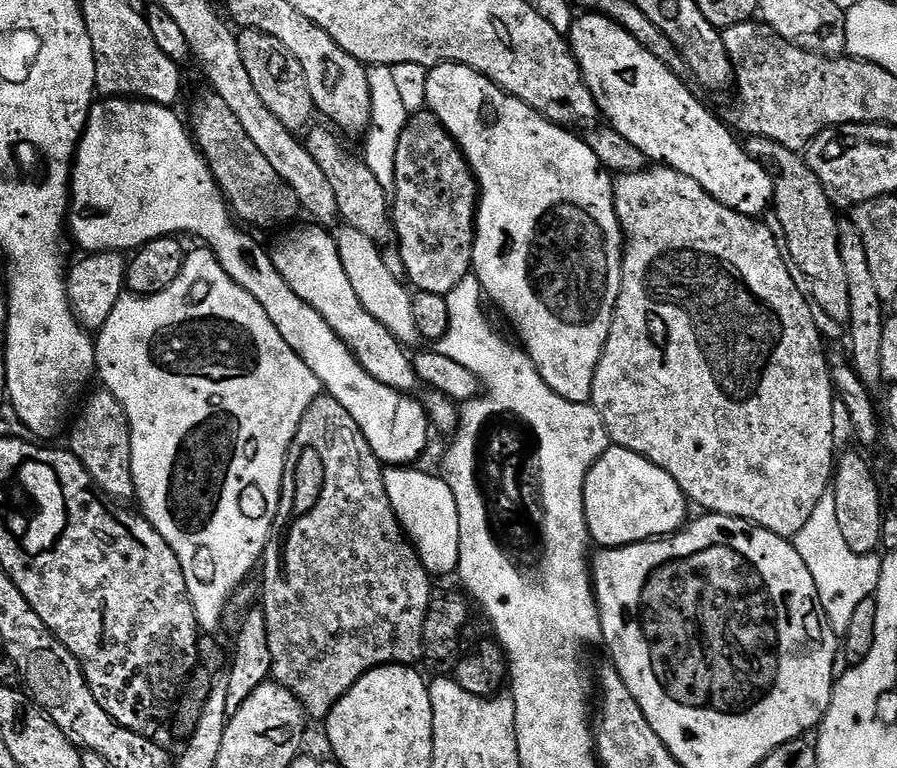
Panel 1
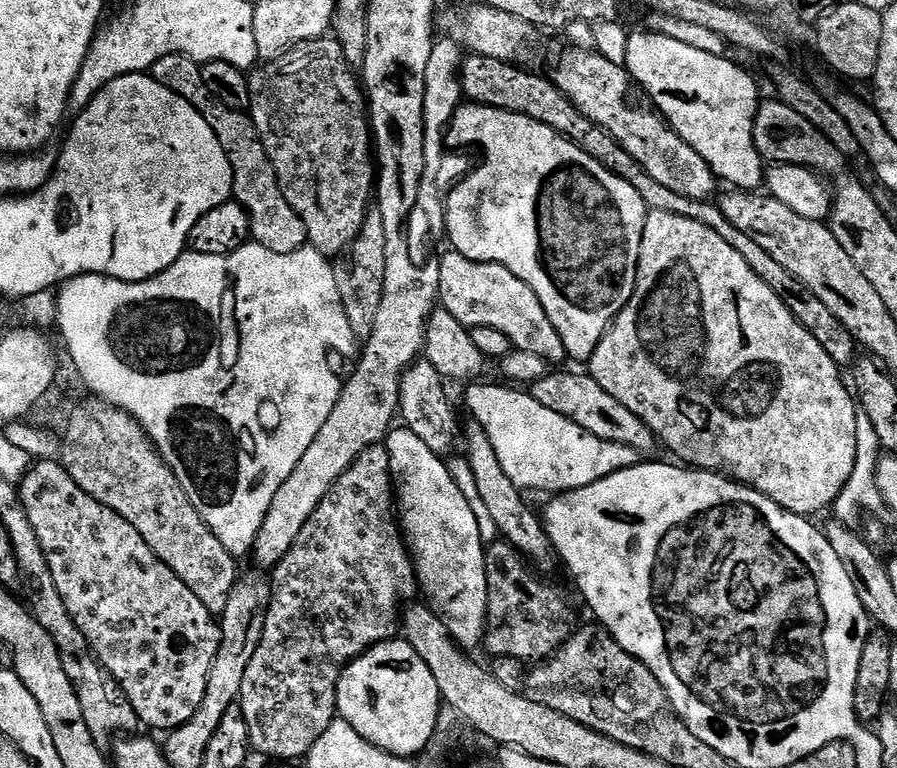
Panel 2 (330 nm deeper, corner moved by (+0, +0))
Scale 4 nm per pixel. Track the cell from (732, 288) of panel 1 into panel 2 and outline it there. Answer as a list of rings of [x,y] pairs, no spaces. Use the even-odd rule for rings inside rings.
[[[649,211],[644,219],[634,294],[598,342],[594,354],[586,362],[586,368],[607,394],[622,402],[623,406],[649,427],[657,441],[661,445],[664,443],[677,456],[675,459],[681,465],[705,472],[719,472],[737,484],[758,490],[788,512],[812,518],[815,517],[815,512],[820,512],[823,508],[831,509],[854,468],[858,443],[857,437],[852,437],[854,400],[849,385],[840,381],[841,369],[826,354],[826,350],[818,346],[816,339],[797,322],[791,310],[780,301],[778,294],[774,294],[774,290],[770,290],[770,286],[766,286],[766,282],[762,282],[762,278],[758,278],[750,266],[746,266],[746,258],[742,258],[742,254],[738,254],[730,242],[722,242],[714,230],[702,226],[702,222],[694,222],[669,212]]]

